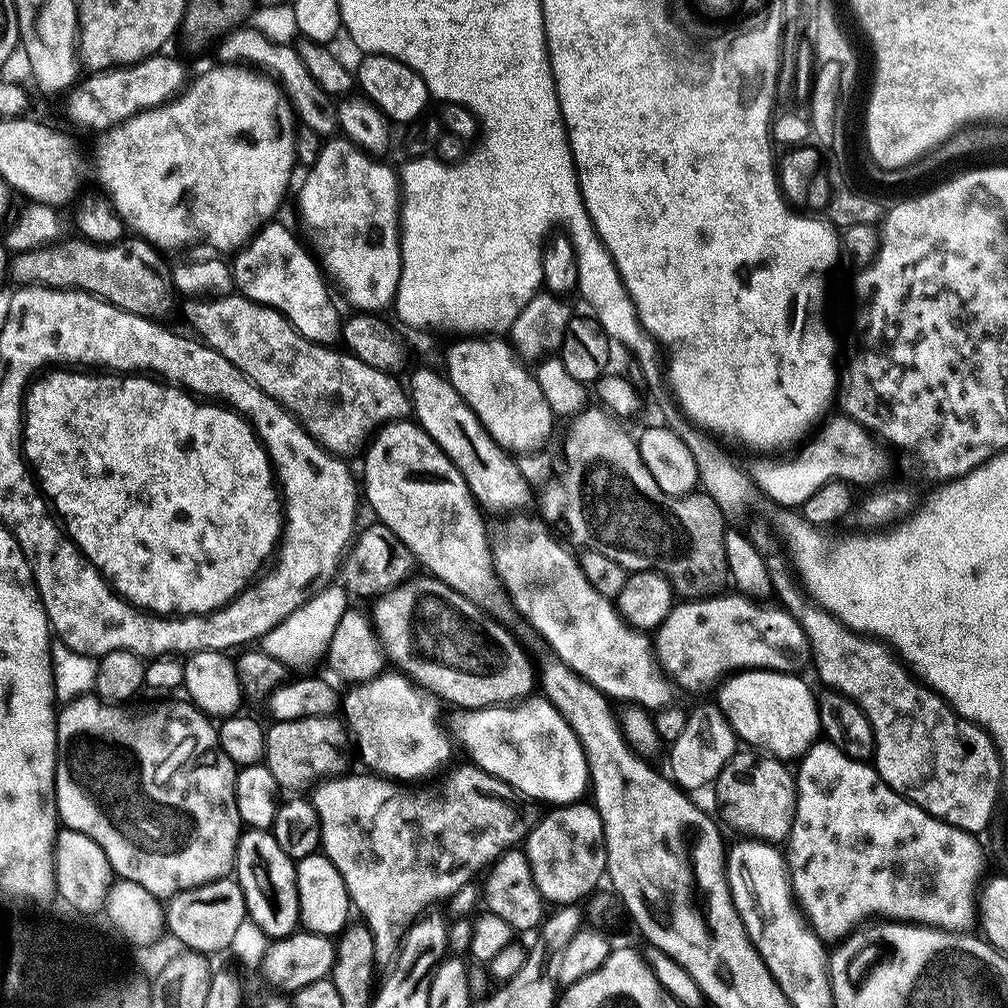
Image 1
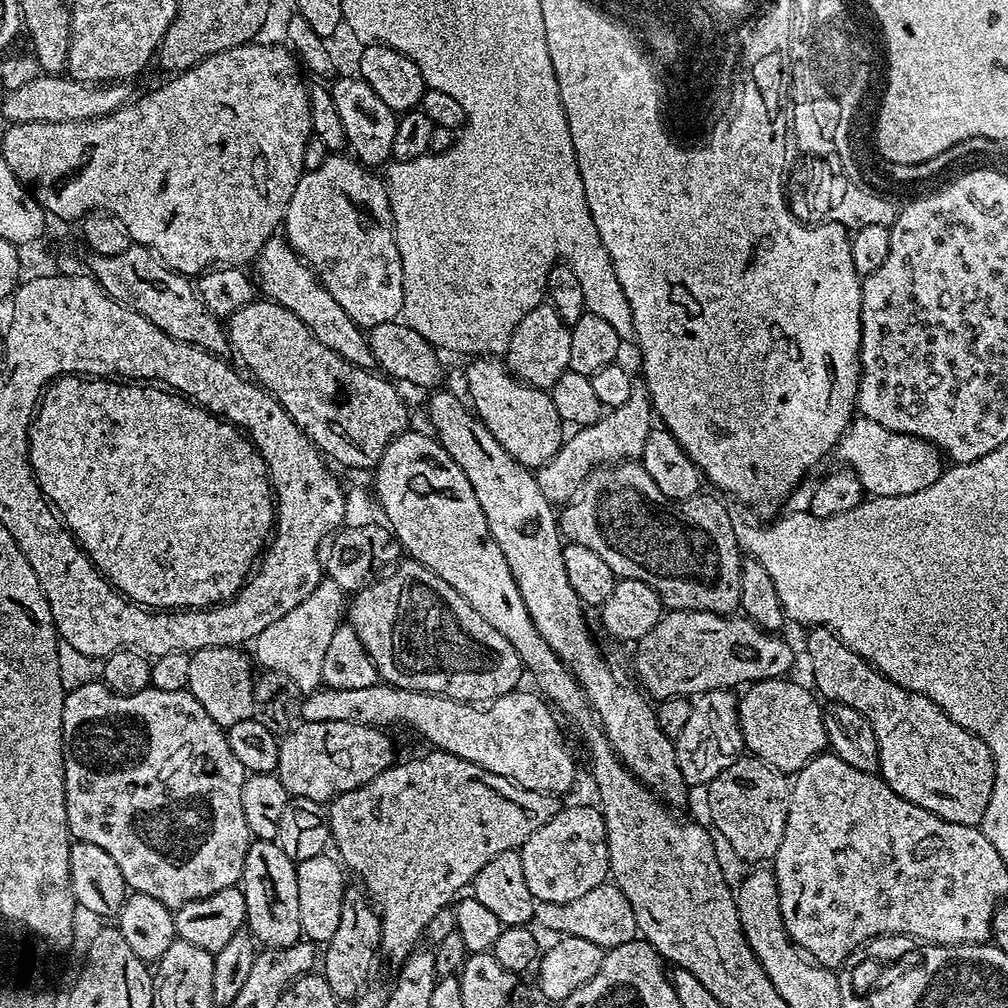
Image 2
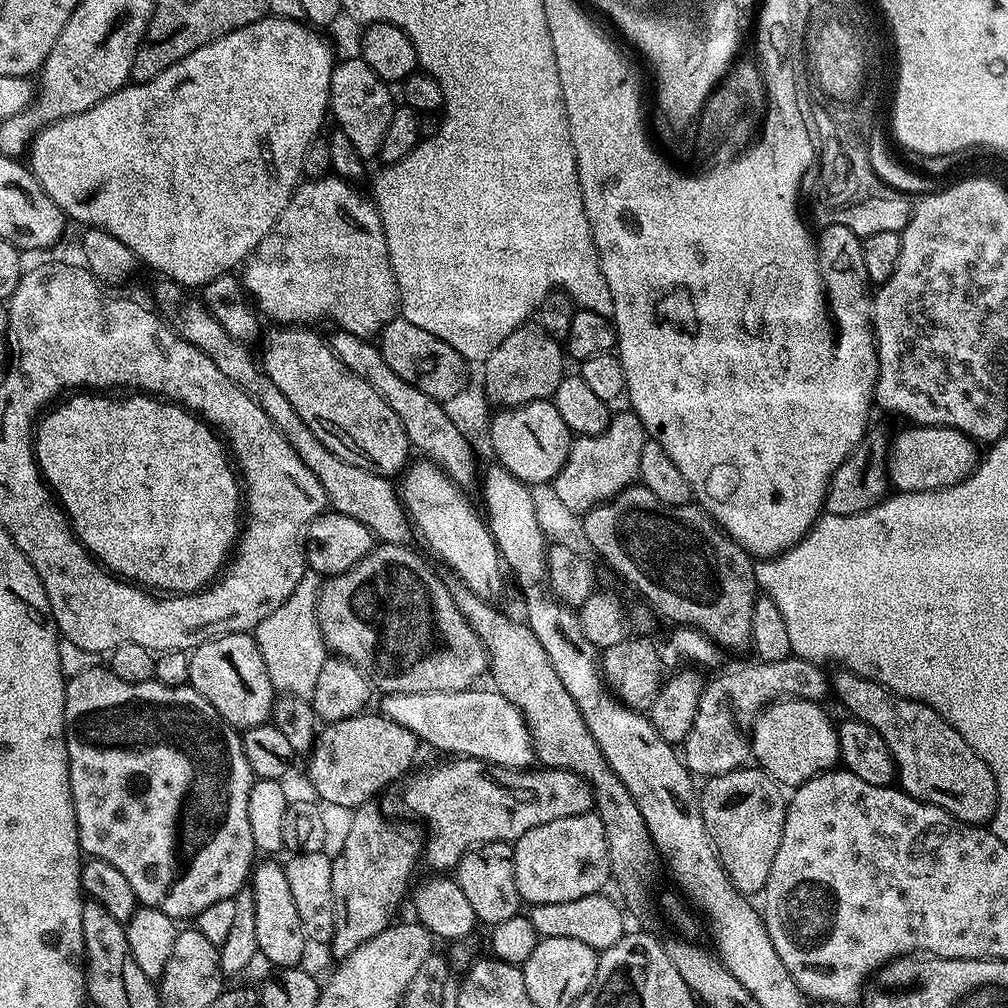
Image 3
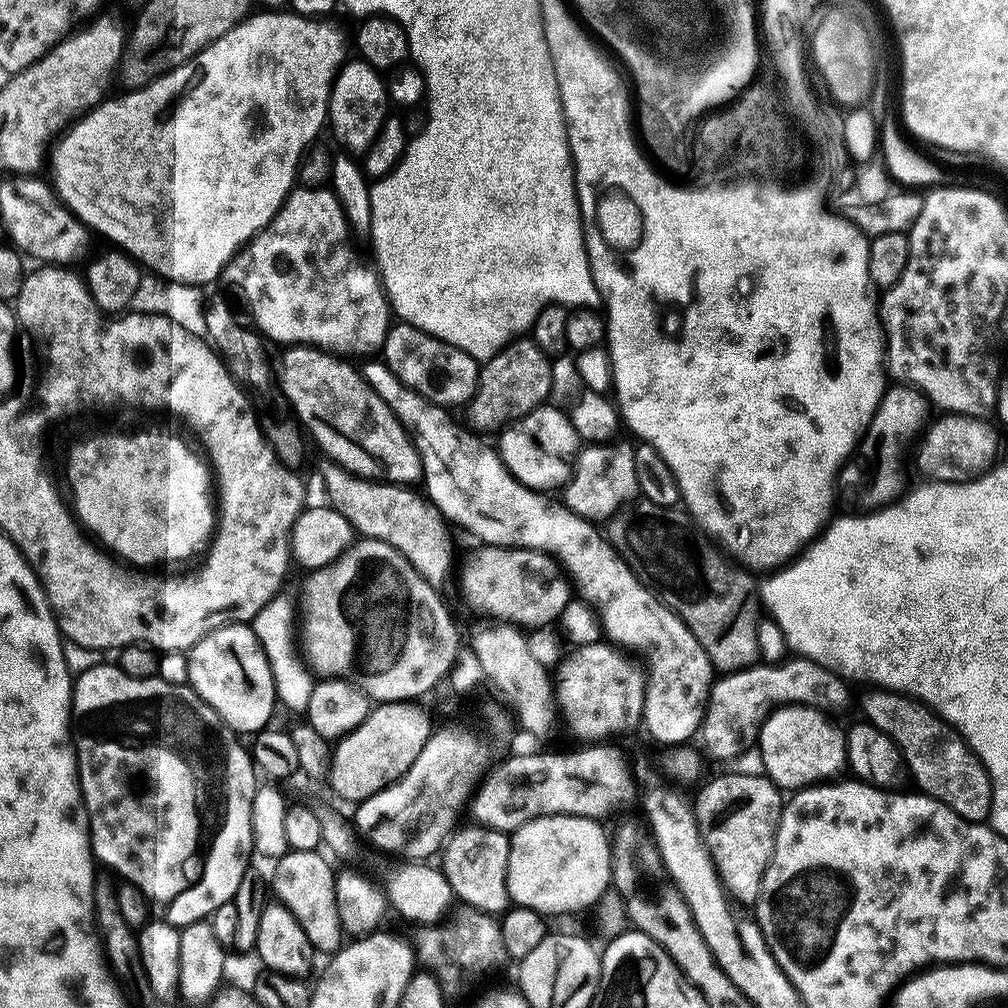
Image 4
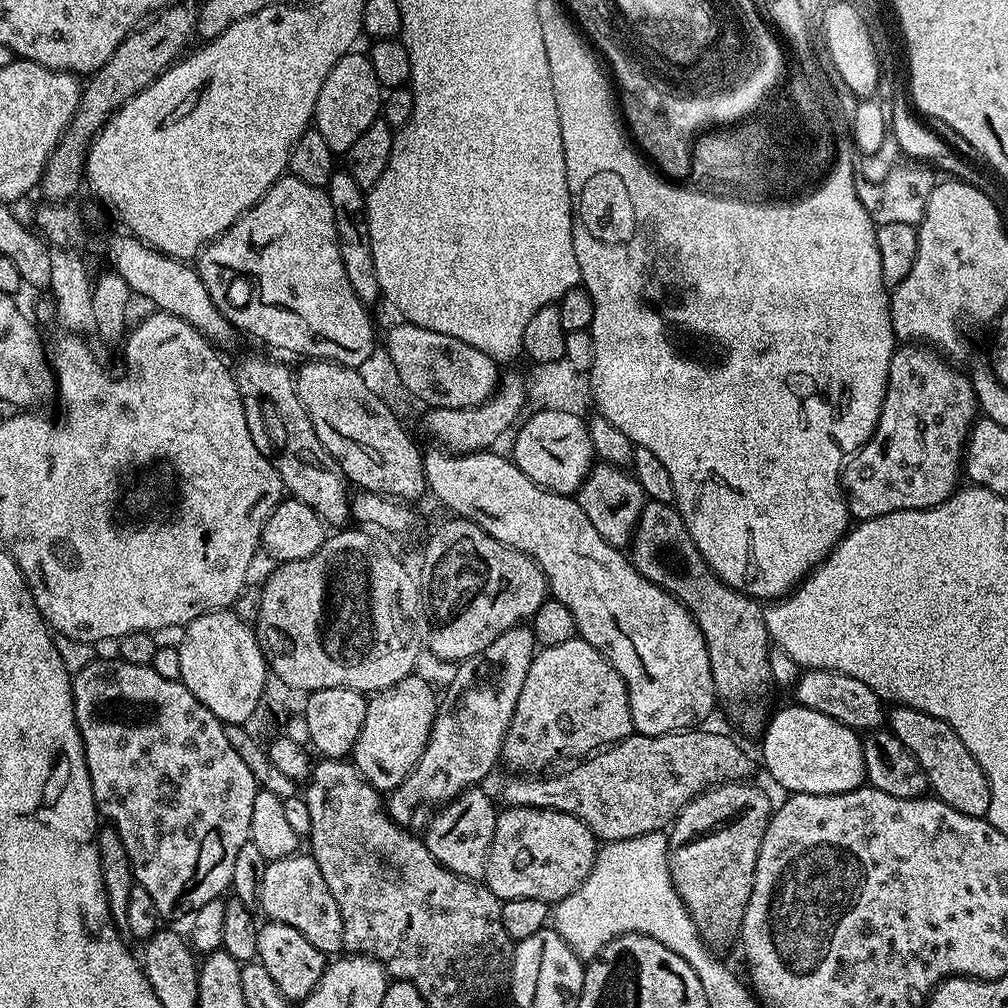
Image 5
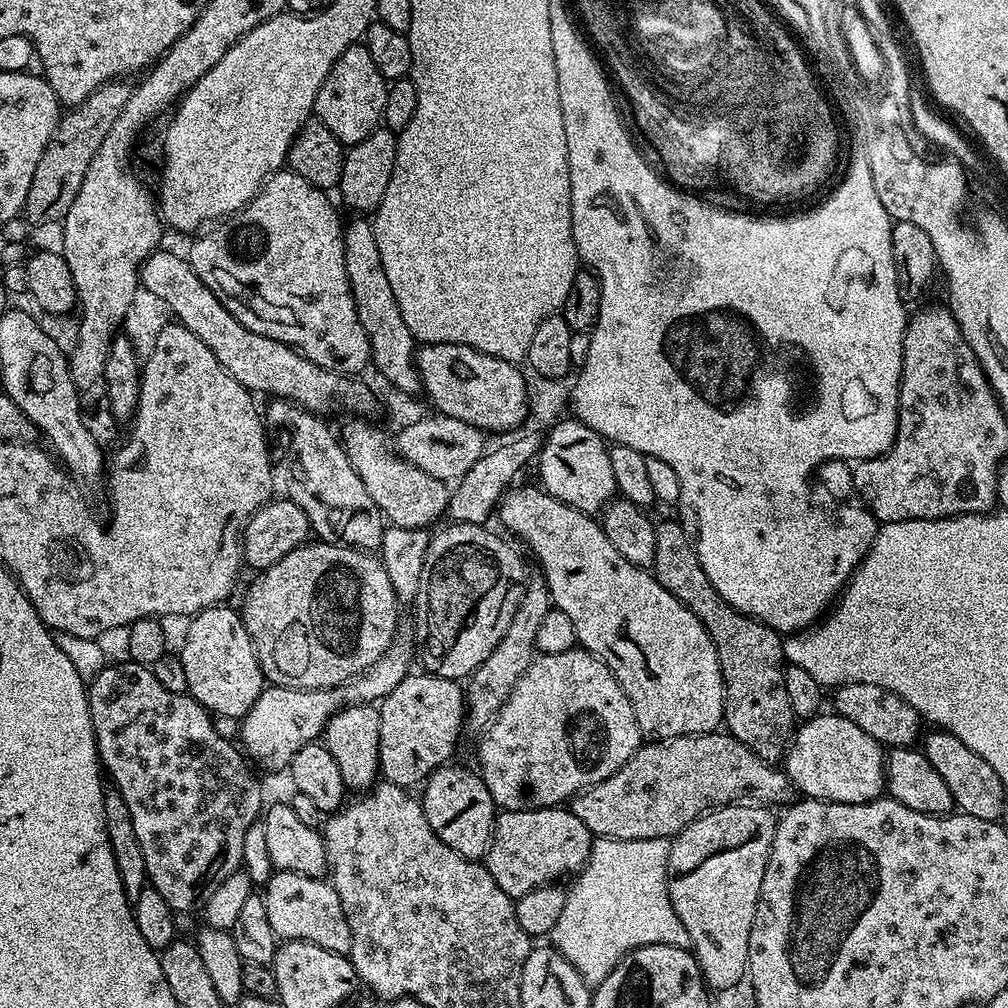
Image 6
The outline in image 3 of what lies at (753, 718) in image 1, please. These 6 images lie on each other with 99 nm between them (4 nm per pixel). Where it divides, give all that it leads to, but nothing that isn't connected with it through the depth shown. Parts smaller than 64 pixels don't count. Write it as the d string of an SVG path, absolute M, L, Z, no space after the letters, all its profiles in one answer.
M780 698L769 703L751 721L755 763L781 786L799 786L812 776L833 767L840 760L837 725L814 700Z

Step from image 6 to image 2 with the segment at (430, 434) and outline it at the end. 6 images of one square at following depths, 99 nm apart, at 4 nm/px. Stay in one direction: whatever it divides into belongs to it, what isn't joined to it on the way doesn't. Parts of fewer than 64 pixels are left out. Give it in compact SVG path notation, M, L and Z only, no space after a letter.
M541 302L534 310L530 310L530 314L526 314L526 318L522 318L522 322L518 322L510 338L504 353L507 371L533 388L550 390L561 374L569 369L571 333L571 327L564 324L562 318L558 318L554 306Z

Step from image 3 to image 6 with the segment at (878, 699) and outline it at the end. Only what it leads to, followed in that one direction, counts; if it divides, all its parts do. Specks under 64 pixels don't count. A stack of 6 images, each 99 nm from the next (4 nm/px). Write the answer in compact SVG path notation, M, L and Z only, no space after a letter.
M932 730L932 733L925 735L922 740L922 751L924 757L938 770L942 782L946 782L947 788L952 795L952 803L965 816L982 818L983 820L1001 819L1004 812L1004 796L1006 789L1002 786L1002 778L994 774L994 766L986 762L986 758L978 758L962 738L943 730Z

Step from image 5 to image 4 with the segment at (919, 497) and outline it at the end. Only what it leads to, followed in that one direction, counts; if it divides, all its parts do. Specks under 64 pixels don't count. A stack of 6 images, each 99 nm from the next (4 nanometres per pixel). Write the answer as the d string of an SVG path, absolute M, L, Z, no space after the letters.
M904 382L892 387L889 387L880 399L878 410L870 426L864 431L864 439L860 441L854 458L849 459L840 470L839 495L845 496L856 510L885 508L887 504L894 504L905 495L904 451L916 435L919 437L925 431L930 420L930 401L920 389Z

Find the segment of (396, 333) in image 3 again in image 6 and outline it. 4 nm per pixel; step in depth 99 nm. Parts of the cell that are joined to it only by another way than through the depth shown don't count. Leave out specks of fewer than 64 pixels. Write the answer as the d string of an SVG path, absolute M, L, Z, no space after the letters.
M438 343L424 344L417 351L415 362L423 391L430 396L437 413L461 419L488 434L511 432L525 423L525 417L529 413L527 382L523 371L510 361L479 352L465 344Z

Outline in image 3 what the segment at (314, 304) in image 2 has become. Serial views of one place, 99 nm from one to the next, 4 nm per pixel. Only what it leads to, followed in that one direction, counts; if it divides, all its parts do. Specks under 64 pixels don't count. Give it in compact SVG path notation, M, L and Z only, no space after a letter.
M336 330L333 336L330 336L332 352L341 360L341 362L349 368L354 374L358 374L366 382L370 382L370 386L374 386L378 390L378 394L382 394L382 398L386 398L386 402L392 407L394 412L400 416L402 426L408 435L409 445L413 449L421 448L423 455L432 463L443 470L455 484L468 486L468 483L476 476L476 456L472 453L474 448L473 441L465 436L464 432L450 420L450 415L444 409L443 403L424 393L416 384L404 381L386 362L386 358L380 352L379 347L371 339L355 336L350 332Z

